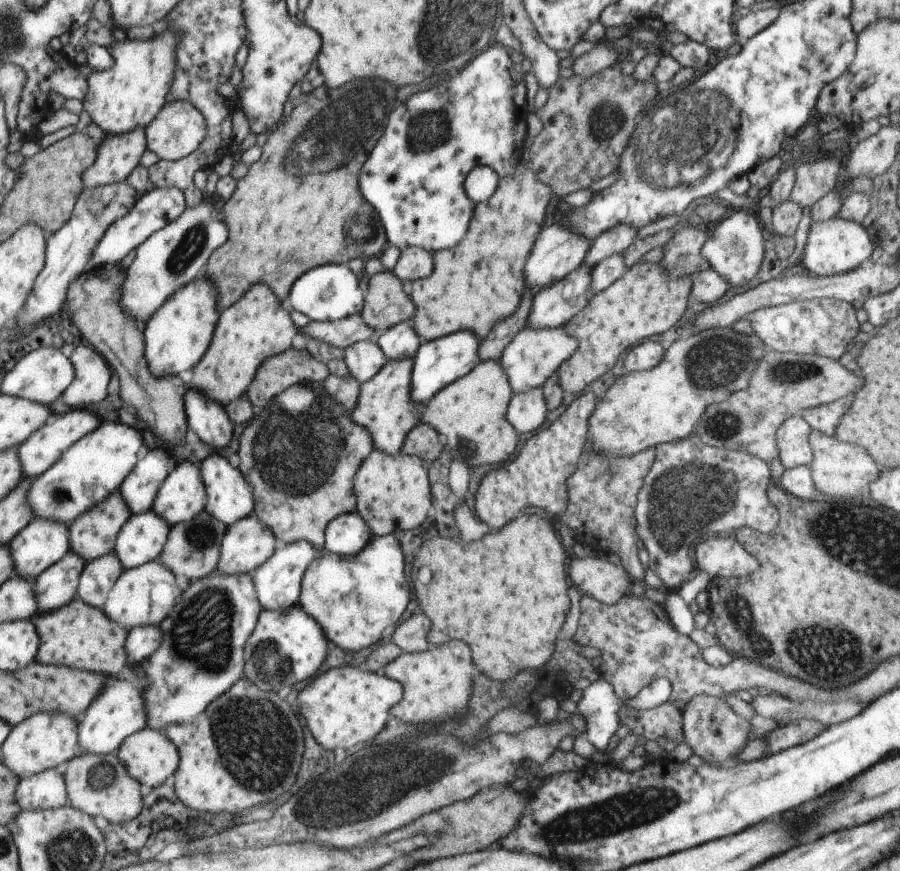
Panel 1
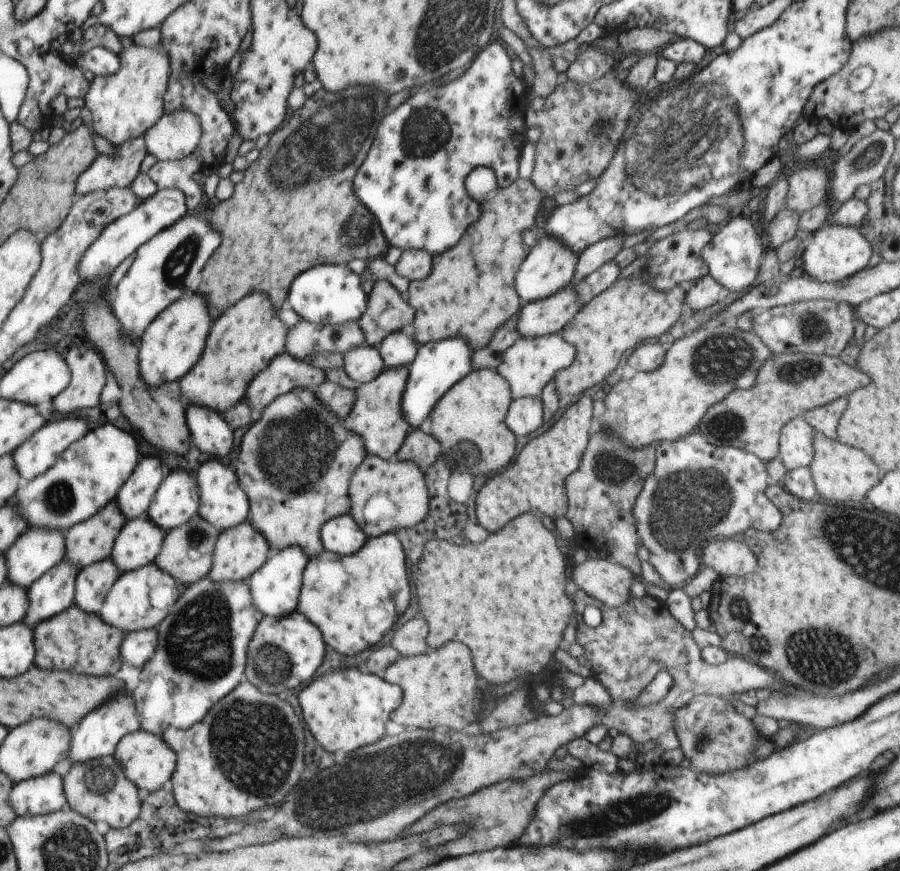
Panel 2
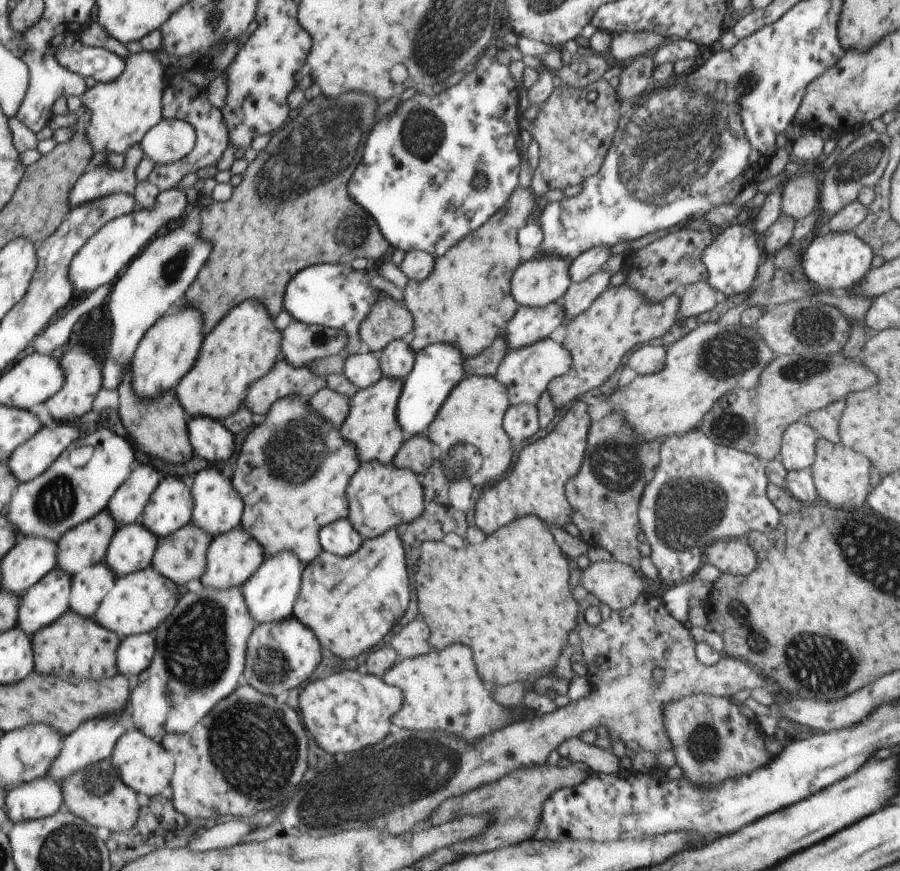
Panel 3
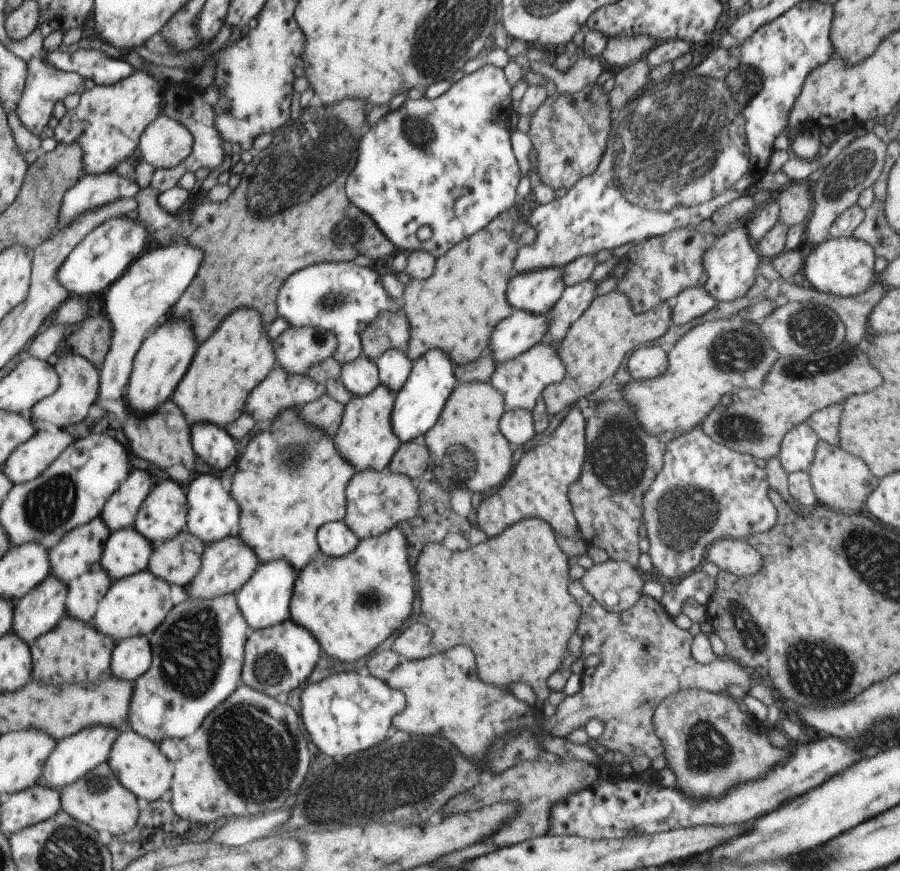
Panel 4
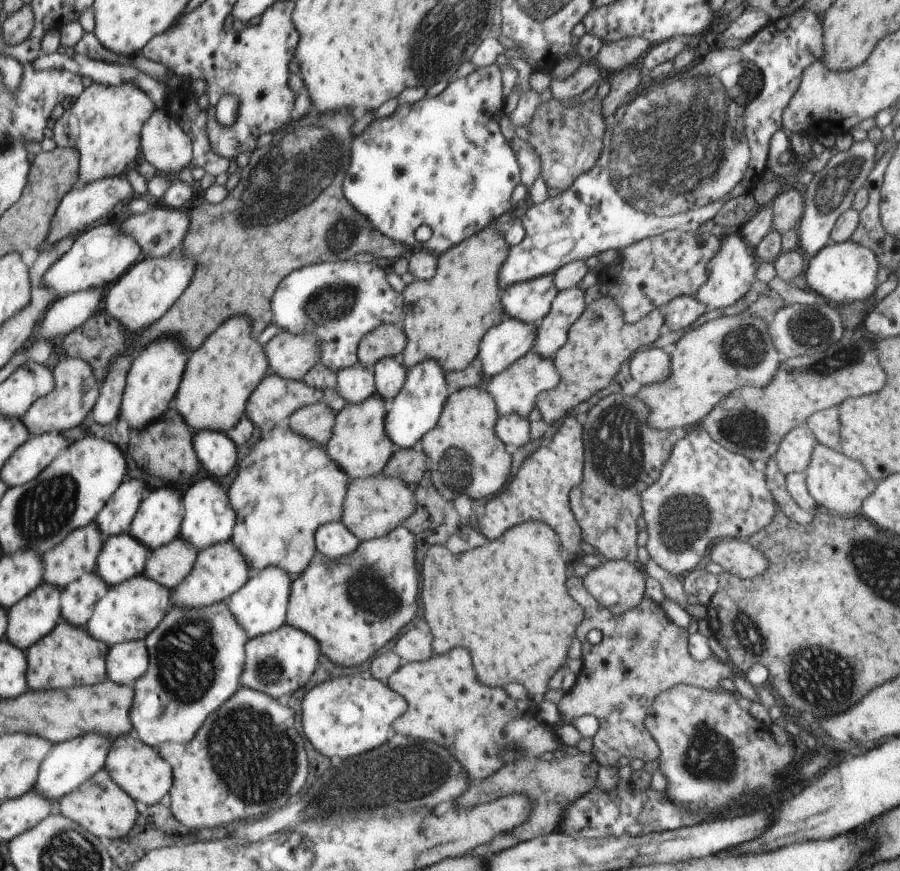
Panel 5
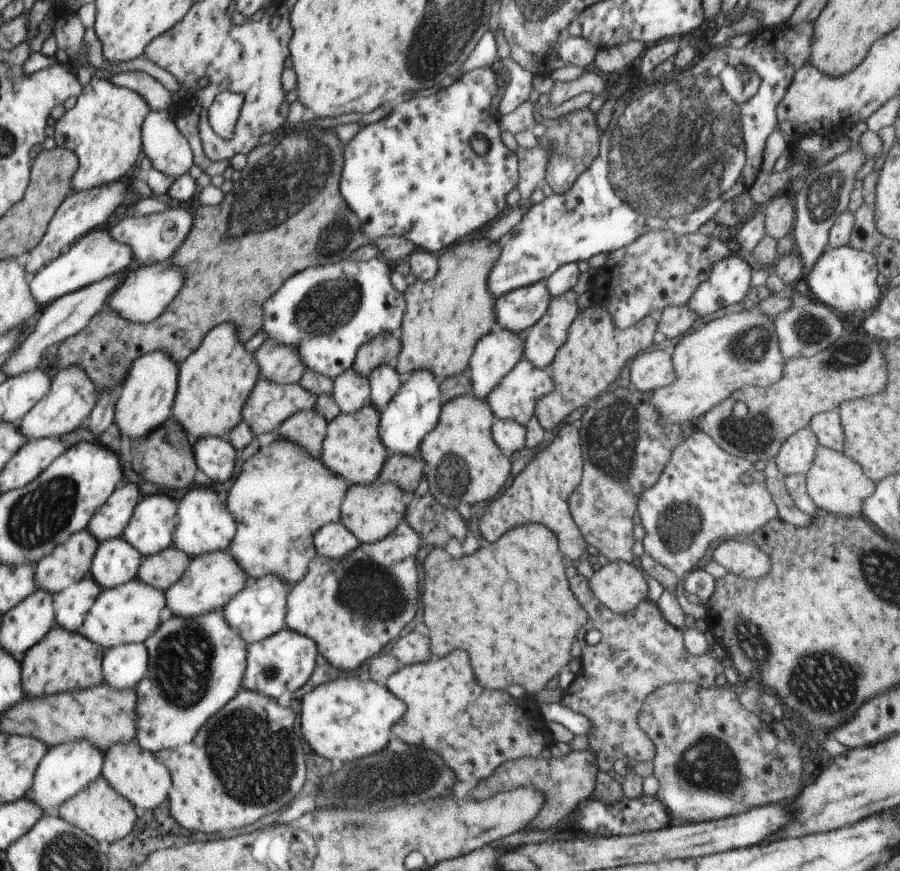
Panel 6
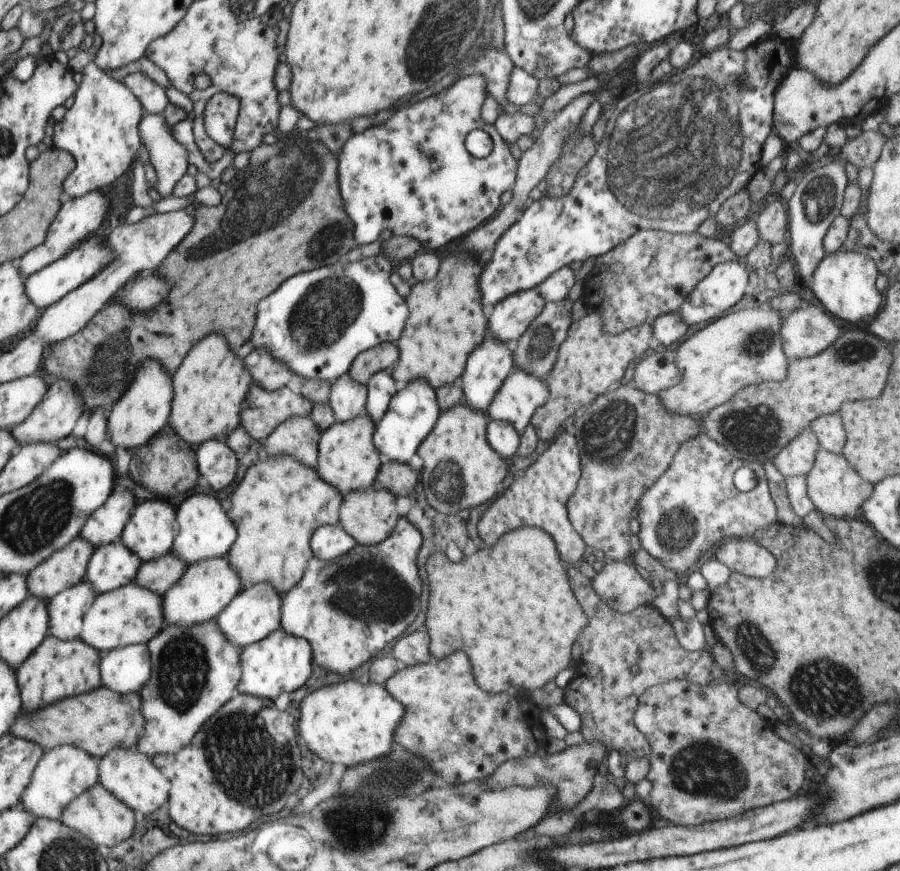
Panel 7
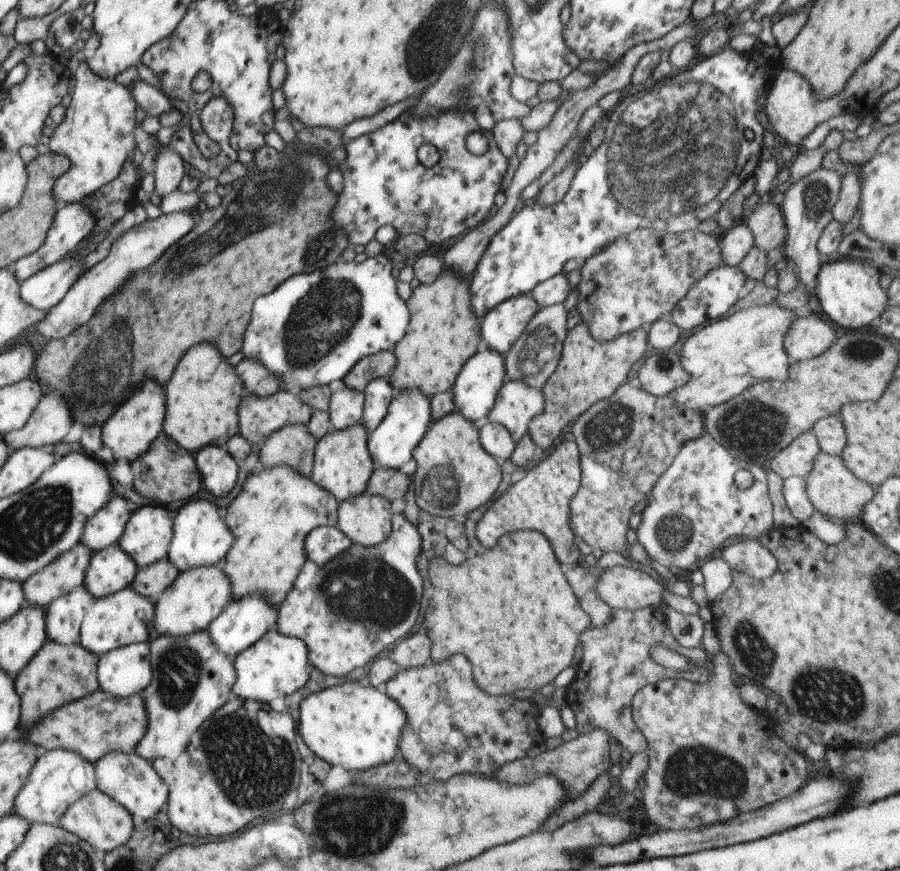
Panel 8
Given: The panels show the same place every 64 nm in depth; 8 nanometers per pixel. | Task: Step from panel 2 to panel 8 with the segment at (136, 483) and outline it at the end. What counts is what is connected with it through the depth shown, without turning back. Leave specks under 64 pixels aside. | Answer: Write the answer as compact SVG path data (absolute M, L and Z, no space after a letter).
M114 496L107 507L86 520L79 543L87 545L94 554L117 545L134 511L122 496Z

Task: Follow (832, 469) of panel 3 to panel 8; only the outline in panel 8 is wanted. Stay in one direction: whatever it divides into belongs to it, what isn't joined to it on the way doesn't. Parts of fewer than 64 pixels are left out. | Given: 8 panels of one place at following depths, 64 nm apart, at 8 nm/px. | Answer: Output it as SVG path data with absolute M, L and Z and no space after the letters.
M822 452L816 456L812 471L805 482L807 483L807 496L814 509L836 523L860 521L864 506L872 500L876 490L872 485L856 478L846 468L841 457L830 456Z

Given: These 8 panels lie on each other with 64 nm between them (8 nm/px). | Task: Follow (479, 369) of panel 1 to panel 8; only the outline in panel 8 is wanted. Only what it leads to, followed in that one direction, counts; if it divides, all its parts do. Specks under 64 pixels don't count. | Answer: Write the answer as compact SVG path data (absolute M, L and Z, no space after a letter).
M452 412L431 424L427 434L412 450L417 469L410 485L414 488L416 506L430 516L465 519L469 513L492 500L502 481L502 463L480 444L480 432L460 412Z

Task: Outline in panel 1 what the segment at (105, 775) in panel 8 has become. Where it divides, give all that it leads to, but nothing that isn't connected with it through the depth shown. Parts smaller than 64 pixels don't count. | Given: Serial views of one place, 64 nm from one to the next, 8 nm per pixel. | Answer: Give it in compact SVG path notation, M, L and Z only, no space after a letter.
M148 726L127 736L116 753L127 771L140 784L145 784L147 790L162 784L179 766L178 749L167 737L165 730L151 729Z

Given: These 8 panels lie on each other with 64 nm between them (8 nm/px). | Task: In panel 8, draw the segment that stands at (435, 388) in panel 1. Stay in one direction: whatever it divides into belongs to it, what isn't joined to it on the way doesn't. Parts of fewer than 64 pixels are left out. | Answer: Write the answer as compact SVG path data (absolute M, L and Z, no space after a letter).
M397 392L388 408L384 421L380 422L375 430L368 433L366 442L375 468L400 470L404 464L412 459L412 450L418 446L418 442L424 438L431 427L430 400L431 398L428 398L422 392Z

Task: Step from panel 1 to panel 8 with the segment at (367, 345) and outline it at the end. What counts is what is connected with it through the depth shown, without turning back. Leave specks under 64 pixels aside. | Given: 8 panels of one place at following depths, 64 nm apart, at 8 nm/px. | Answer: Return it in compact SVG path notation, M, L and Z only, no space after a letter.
M342 386L338 392L331 394L327 411L330 416L329 432L346 430L354 424L361 423L363 407L363 392Z

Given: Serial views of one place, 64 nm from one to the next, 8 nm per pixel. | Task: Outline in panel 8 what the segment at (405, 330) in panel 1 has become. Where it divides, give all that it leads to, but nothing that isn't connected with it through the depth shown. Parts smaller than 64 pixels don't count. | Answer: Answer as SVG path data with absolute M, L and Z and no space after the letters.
M376 378L366 386L364 395L364 407L362 410L361 423L366 428L366 432L372 432L384 421L388 408L392 400L397 395L392 390L389 380Z

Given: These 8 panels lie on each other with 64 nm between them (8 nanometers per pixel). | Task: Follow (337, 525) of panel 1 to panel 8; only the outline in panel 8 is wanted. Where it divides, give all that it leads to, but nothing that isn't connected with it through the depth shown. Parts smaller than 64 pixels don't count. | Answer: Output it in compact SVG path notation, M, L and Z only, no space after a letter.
M319 527L312 530L304 540L306 560L318 564L327 564L332 558L347 552L353 545L348 536L344 536L337 527Z

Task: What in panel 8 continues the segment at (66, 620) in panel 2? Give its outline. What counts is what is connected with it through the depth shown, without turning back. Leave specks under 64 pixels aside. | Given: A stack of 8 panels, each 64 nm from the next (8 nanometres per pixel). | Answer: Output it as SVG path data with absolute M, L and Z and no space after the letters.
M46 640L44 646L36 652L36 656L28 662L20 674L14 678L15 689L22 698L22 722L19 724L18 736L26 740L26 734L52 712L86 696L94 695L99 691L98 680L99 658L95 653L88 652L80 644L64 646L52 640Z

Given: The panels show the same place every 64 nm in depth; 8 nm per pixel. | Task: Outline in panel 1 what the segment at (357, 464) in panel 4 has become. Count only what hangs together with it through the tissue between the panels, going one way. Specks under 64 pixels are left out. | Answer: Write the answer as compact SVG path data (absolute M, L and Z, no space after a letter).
M413 358L390 359L360 387L356 408L351 412L353 423L370 431L373 448L396 456L403 448L407 434L422 422L421 404L413 401L411 395L411 374Z

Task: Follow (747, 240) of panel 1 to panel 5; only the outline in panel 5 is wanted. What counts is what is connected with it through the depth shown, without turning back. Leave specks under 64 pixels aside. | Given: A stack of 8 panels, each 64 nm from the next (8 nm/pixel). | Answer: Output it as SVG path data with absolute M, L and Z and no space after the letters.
M739 232L731 233L721 242L720 252L716 252L716 256L708 262L708 280L702 284L694 296L698 302L706 304L708 311L715 310L718 312L720 308L741 301L754 284L754 272L756 272L759 263L754 252L751 253L748 250L748 246L746 246L746 242Z

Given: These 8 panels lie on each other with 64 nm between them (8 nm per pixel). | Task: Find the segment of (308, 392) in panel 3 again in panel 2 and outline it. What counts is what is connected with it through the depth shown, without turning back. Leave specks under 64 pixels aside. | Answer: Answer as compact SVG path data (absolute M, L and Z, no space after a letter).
M286 350L275 356L263 372L255 377L256 384L252 384L252 388L248 388L248 400L246 402L252 410L258 410L258 412L262 412L275 398L286 394L288 391L294 391L295 388L315 391L327 379L326 372L321 368L315 367L308 362L308 359L302 360L293 357Z

